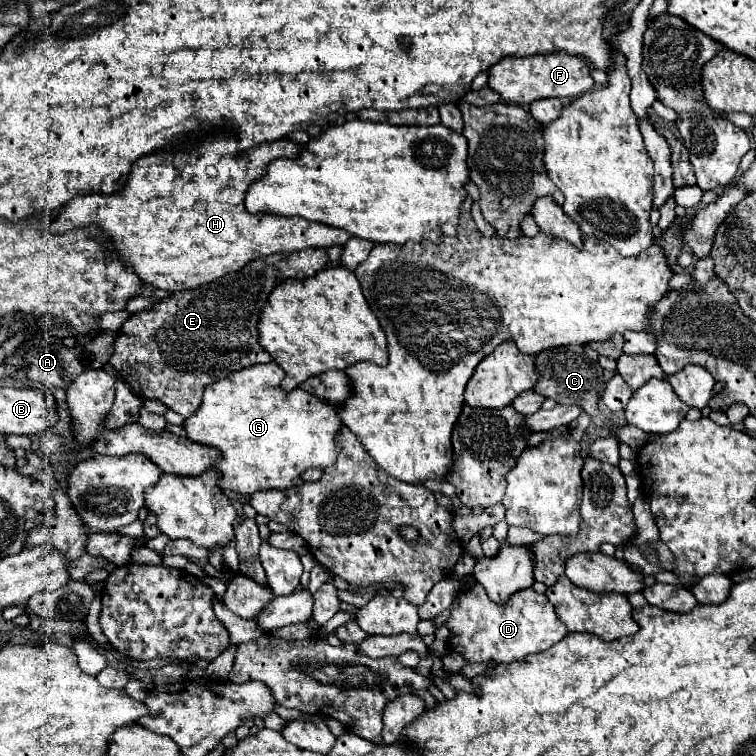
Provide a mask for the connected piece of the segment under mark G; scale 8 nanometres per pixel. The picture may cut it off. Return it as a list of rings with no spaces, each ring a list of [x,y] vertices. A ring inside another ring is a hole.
[[[274,363],[266,365],[250,365],[232,373],[204,389],[200,409],[184,419],[182,429],[186,431],[186,439],[192,443],[216,449],[220,457],[214,461],[214,467],[222,473],[218,479],[218,487],[222,491],[230,489],[240,495],[252,495],[254,491],[264,489],[286,489],[298,483],[298,477],[310,467],[330,467],[334,463],[334,455],[338,455],[336,437],[342,421],[338,419],[338,405],[320,403],[314,395],[294,389],[290,393],[282,391],[280,381],[284,371]]]

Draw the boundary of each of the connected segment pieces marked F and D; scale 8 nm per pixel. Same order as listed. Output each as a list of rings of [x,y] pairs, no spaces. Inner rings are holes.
[[[556,51],[552,55],[528,55],[528,57],[506,57],[494,67],[488,69],[488,83],[492,91],[496,91],[506,103],[530,105],[536,99],[546,97],[578,97],[594,87],[594,79],[590,77],[588,65],[580,57],[572,57],[564,51]]]
[[[476,583],[472,589],[462,591],[458,599],[458,605],[450,611],[450,617],[446,621],[450,631],[448,649],[460,653],[468,663],[520,661],[526,655],[550,649],[568,633],[548,597],[544,593],[536,593],[532,587],[516,591],[506,603],[494,603],[482,585]]]

